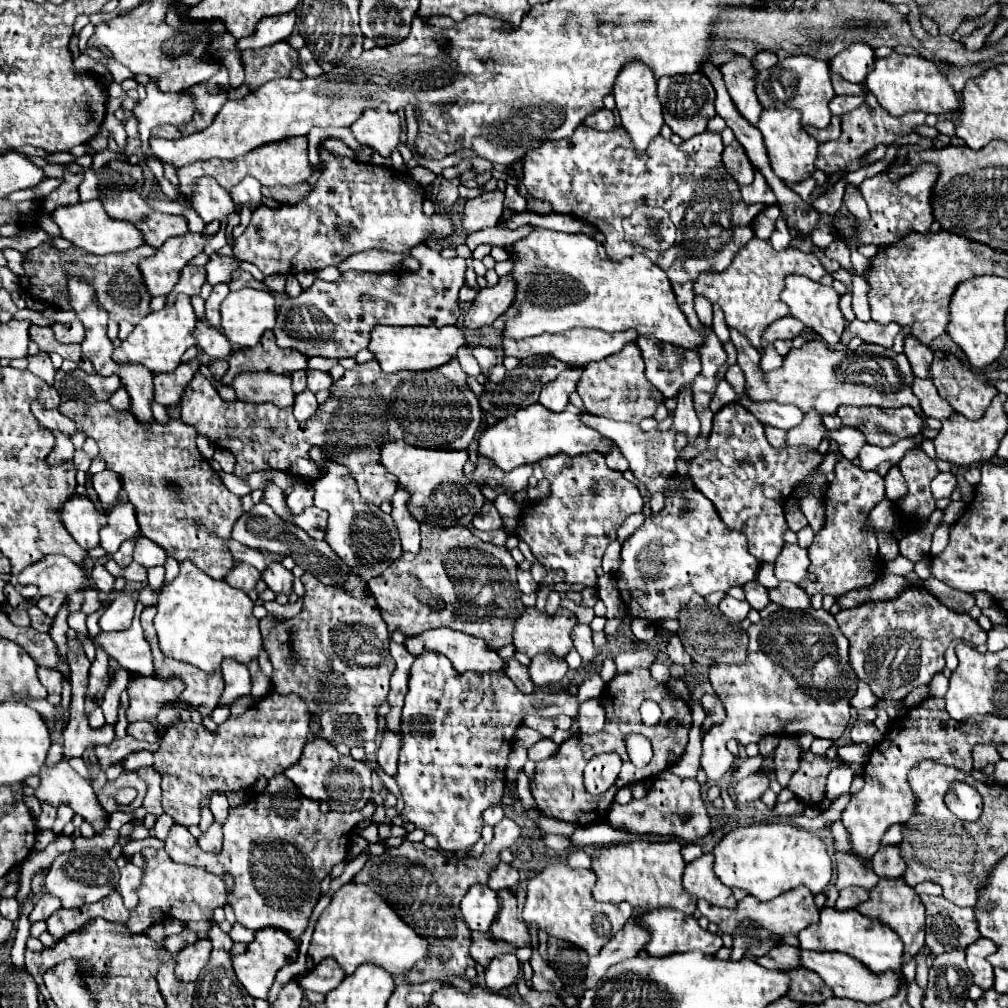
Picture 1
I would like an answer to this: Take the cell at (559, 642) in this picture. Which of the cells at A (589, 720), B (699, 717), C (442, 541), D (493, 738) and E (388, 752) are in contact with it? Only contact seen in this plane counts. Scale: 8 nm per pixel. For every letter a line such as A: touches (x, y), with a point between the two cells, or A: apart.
A: apart
B: apart
C: touches (516, 621)
D: apart
E: apart

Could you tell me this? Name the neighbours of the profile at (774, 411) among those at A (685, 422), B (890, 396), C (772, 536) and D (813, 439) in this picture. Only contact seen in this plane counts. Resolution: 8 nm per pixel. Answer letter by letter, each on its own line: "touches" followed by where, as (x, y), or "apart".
A: apart
B: touches (777, 402)
C: touches (750, 413)
D: touches (798, 424)

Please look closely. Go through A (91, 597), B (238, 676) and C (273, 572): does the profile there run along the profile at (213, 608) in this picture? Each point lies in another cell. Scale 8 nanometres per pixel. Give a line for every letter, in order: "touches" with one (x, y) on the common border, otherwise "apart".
A: apart
B: touches (233, 660)
C: apart

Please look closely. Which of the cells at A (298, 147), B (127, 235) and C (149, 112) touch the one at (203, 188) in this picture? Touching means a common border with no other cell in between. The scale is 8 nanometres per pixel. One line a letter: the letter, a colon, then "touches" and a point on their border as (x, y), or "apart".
A: touches (210, 177)
B: apart
C: apart

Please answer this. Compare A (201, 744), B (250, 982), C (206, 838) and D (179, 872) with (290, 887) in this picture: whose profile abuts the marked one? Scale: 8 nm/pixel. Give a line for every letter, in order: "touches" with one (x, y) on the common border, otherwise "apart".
A: touches (180, 825)
B: touches (278, 928)
C: touches (210, 852)
D: touches (190, 864)

